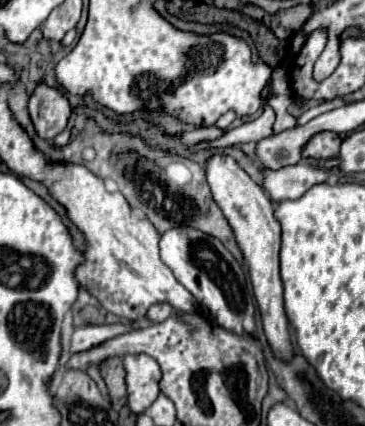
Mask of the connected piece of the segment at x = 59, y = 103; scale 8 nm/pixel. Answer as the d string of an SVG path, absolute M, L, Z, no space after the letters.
M41 83L29 99L29 115L41 139L55 139L67 127L71 105L63 93Z

